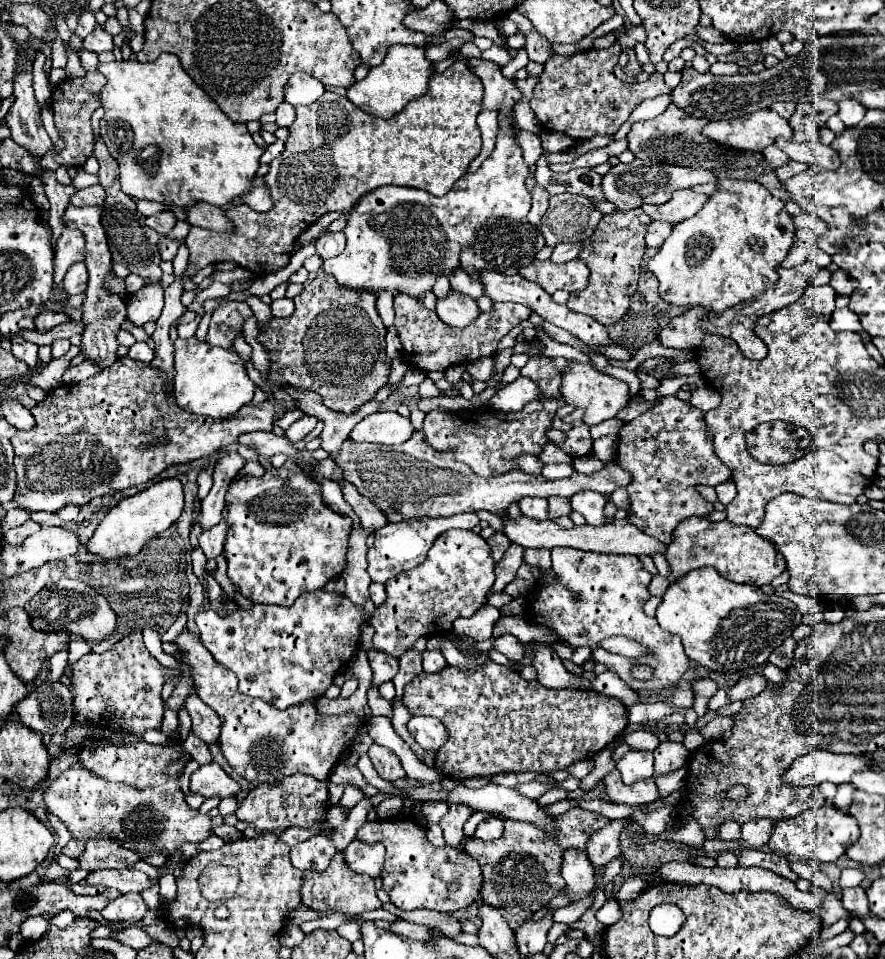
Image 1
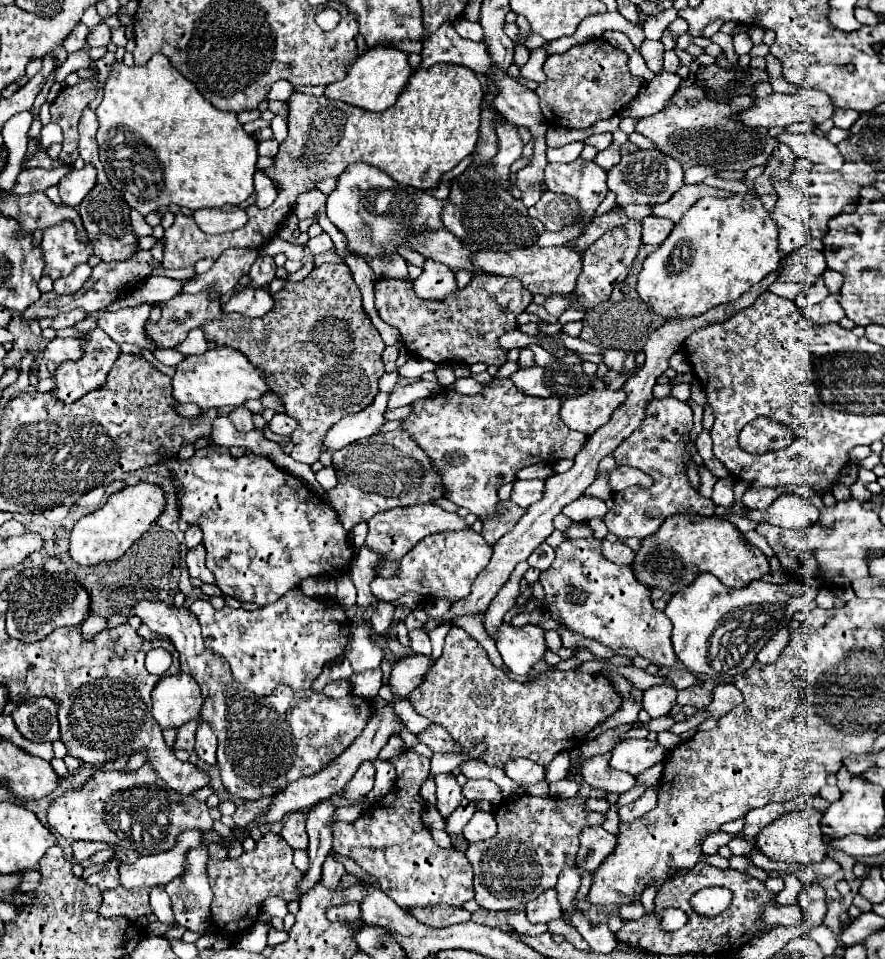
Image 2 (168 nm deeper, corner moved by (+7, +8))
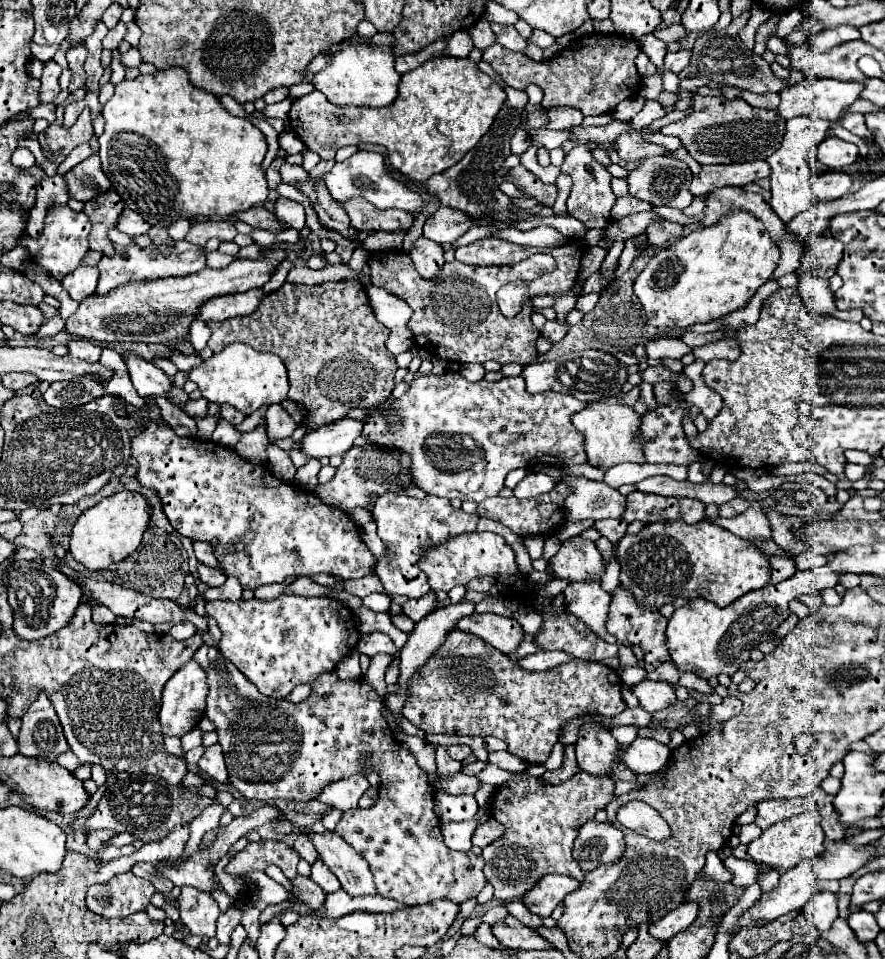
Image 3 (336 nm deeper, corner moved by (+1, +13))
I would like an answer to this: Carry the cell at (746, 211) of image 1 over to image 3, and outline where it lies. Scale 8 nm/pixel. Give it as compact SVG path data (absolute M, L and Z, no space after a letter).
M732 209L712 227L702 227L686 237L676 239L670 247L658 251L634 283L634 293L644 305L648 325L652 327L690 327L694 323L708 323L742 309L760 285L764 285L780 261L780 249L770 239L766 227L758 217L746 209Z

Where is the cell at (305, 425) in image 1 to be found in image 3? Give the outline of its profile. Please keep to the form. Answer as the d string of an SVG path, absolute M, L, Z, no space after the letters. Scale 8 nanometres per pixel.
M270 405L266 411L266 431L270 439L290 437L296 429L296 421L288 415L282 405Z

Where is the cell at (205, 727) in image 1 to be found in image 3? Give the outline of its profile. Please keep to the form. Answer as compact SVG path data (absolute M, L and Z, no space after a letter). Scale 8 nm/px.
M214 743L204 751L202 759L198 761L198 767L202 771L206 771L212 779L218 779L222 783L228 781L228 771L226 771L226 765L224 765L224 755L222 755L220 743Z

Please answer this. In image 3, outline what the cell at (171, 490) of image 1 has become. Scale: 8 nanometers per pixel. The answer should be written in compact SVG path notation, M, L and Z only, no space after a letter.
M126 489L114 493L78 517L70 533L70 553L90 571L108 569L108 565L126 559L130 553L138 549L142 535L150 523L150 515L152 507L142 493Z

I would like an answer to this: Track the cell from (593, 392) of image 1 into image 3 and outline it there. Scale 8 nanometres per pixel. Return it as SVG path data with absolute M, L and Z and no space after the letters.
M608 401L588 403L582 411L576 411L572 415L572 423L578 431L584 433L584 445L590 465L600 469L610 469L624 461L644 463L642 449L638 443L634 443L634 435L638 433L638 425L640 425L640 415L632 407L620 403L608 403Z

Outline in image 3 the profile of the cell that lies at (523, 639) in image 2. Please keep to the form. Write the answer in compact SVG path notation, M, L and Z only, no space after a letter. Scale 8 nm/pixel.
M474 613L458 621L456 627L482 637L486 643L506 655L514 655L524 639L524 631L516 619L502 617L496 613Z

